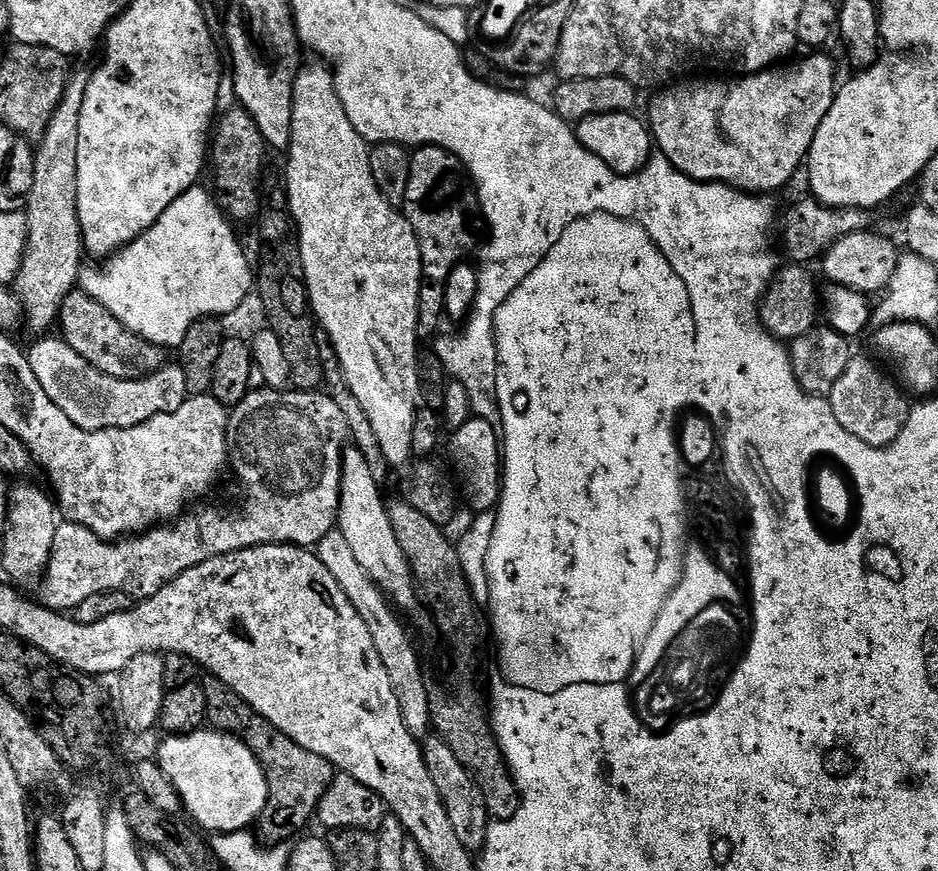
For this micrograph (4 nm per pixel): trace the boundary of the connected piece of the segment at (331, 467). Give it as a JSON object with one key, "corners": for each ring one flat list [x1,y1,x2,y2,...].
{"corners":[[265,386,249,392,243,402,235,405,234,411,230,416,230,440,234,445,234,468,236,464,236,476,240,479,241,486,244,487,245,500,245,504,240,504,237,508,215,508,214,505,208,504,209,502,204,502,195,510,192,510,197,510,197,512,189,511,187,514,179,517,175,521,174,526,157,526,149,528,143,534,137,534,131,538,117,538,113,541,103,540,94,530,90,530,81,524,61,523,58,530,58,538,56,539,56,551,52,553,52,561,48,563,48,571,46,573,48,589,45,590,44,597,42,597,44,607,57,610,75,610,79,604,86,602,86,598,94,598,103,592,123,592,129,598,150,598,154,594,161,592,170,582,174,582,174,578,178,578,178,574,182,574,186,570,190,570,215,556,225,556,231,552,246,550,259,544,295,544,307,549,320,544,322,538,326,538,326,534,330,534,337,527,340,519,340,480,344,477,344,453,346,445,349,443,349,441,347,442,348,416,344,413,343,406,334,397,327,396,326,393,327,391,324,390,302,392]]}

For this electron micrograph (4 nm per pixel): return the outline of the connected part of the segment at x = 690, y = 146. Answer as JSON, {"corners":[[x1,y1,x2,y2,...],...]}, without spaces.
{"corners":[[808,54,797,64,785,63,752,76,732,78,729,84,724,78,688,78,659,89,646,115,659,155,703,184,728,184,753,194,782,191,799,172,801,175,818,128,836,101,836,64,824,55,828,54]]}

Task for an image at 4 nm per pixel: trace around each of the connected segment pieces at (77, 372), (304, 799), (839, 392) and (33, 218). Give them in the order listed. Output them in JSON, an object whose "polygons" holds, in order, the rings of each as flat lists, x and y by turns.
{"polygons":[[[48,338,37,339,40,341,27,349,30,366,34,374,38,374,38,382,42,382,46,394,50,394,52,401,62,406,68,417,82,426,82,430,97,432,138,426,158,414,178,410,178,406,182,406,190,395,183,367,165,366,141,380,110,378,110,374,95,368,62,338,44,339]],[[212,678,205,688,208,696,208,720,213,729,230,732,240,737,252,748,264,765,268,774,268,809,258,821,259,831,264,831,263,839,268,842,288,842,295,832,303,833,311,820,317,815,326,790,338,775,337,769,318,754,298,746,282,730,278,730,262,714,254,711,233,688,227,688,221,680]],[[853,355,842,378,834,382,830,403,834,416,838,418,838,422,842,422,844,430,850,430,850,434,854,434,871,448,886,448,904,434,904,427,910,419,910,403,908,404,909,397,905,389,877,364,868,356]],[[73,79,36,155,36,181,28,199,28,246,24,267,14,281,15,291,24,306,26,324,36,334,44,334,60,318,62,302,77,287,80,267,86,257,85,236,79,198,80,120,83,118,84,96,88,80]]]}

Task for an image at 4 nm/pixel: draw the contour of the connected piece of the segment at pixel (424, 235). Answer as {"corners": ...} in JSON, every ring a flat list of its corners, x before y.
{"corners":[[420,146,411,153,410,186,402,201,403,211,414,226,422,250,425,281,443,287,451,272,469,259,480,236,482,209,475,183,462,161,444,148]]}

